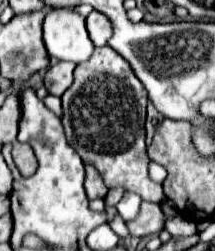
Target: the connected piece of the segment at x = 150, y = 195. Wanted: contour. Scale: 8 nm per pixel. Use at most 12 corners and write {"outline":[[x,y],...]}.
{"outline":[[111,46],[63,94],[67,142],[107,188],[163,202],[147,174],[147,90]]}

